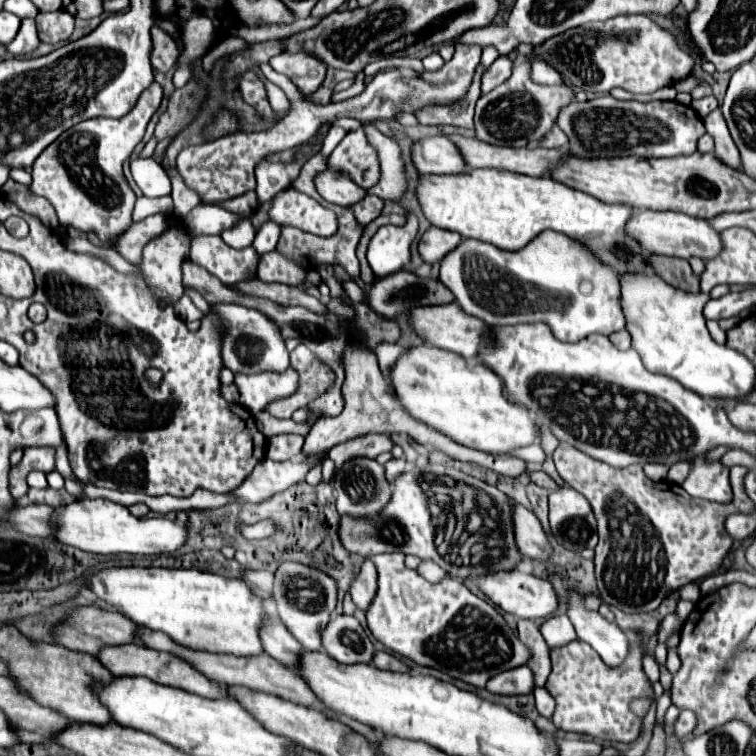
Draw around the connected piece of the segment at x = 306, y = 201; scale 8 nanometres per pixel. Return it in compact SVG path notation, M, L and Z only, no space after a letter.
M285 188L273 198L269 218L279 226L295 226L317 236L331 236L339 228L333 210L323 208L317 200L295 188Z

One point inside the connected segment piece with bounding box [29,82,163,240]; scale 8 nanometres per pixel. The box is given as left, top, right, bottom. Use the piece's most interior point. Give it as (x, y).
(81, 173)

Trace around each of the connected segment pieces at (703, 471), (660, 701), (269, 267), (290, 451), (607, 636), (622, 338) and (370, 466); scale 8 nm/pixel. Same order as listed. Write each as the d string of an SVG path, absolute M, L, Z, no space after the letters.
M703 458L693 462L693 468L683 482L683 490L693 498L713 500L721 504L729 504L733 500L733 490L729 484L729 468L721 462L707 464Z
M665 690L659 698L657 698L657 724L663 724L663 714L665 710L671 706L671 692Z
M277 250L263 254L259 262L259 270L257 270L257 278L261 282L281 282L281 284L291 284L291 286L303 284L305 274L307 270L301 264L293 262L291 258L285 258Z
M279 434L267 440L267 458L283 462L297 458L303 448L303 436L299 434Z
M571 594L567 616L575 626L577 638L587 642L607 662L607 666L623 664L629 654L631 640L615 622L607 622L599 612L585 610L583 600L577 594Z
M621 330L621 332L615 332L609 336L611 342L619 348L619 350L629 350L631 348L631 338L629 338L629 332L627 330Z
M353 458L345 462L335 474L333 488L337 490L339 514L349 514L349 516L373 516L379 510L383 510L391 498L391 486L385 480L383 464L369 458Z

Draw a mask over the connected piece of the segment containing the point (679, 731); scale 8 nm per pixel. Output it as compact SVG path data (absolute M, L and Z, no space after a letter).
M681 710L677 722L675 722L675 736L681 738L681 736L687 736L695 730L697 726L697 716L691 712L691 710Z

